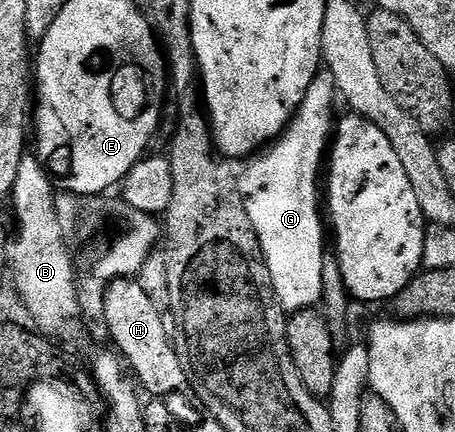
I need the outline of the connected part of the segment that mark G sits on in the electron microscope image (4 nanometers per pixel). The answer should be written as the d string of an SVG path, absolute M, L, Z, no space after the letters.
M326 68L321 69L310 88L306 88L306 96L288 123L288 129L238 178L246 216L250 218L250 224L254 224L264 263L268 265L272 291L280 309L285 312L313 309L324 296L322 272L326 261L326 226L320 223L322 204L316 200L316 177L319 174L321 177L322 161L334 134L332 105L335 102L338 102L338 91L334 76Z

